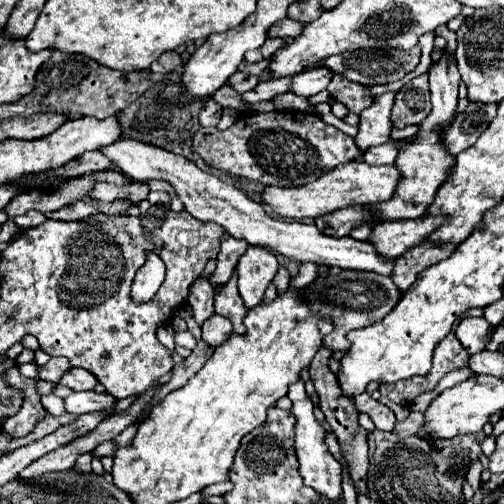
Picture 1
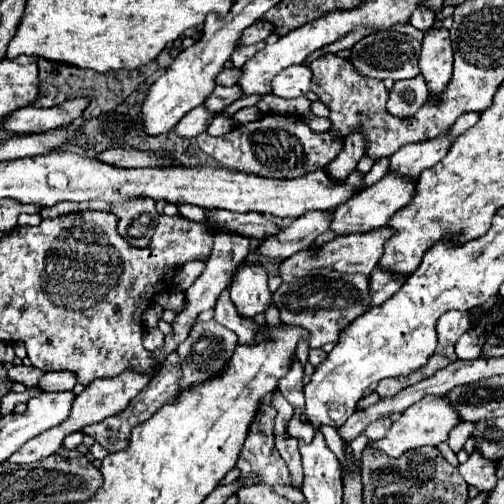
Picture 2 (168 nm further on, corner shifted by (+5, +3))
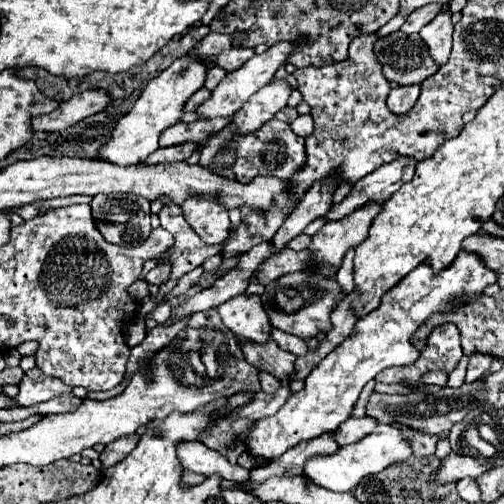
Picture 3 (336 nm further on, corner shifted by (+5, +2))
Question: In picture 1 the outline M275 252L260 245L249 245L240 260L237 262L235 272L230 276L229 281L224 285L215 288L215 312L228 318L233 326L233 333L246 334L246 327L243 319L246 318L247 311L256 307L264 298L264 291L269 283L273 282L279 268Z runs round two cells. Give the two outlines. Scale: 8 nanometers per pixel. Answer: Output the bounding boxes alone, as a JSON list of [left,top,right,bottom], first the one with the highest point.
[[237,245,279,309],[215,272,247,334]]

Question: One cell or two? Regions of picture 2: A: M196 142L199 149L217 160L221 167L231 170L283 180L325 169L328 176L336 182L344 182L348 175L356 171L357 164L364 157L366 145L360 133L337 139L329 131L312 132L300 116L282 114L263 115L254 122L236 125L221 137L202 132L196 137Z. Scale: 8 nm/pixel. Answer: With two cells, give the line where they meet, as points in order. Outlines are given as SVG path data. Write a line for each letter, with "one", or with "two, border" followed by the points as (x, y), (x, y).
A: two, border (344, 139), (338, 154), (323, 168)

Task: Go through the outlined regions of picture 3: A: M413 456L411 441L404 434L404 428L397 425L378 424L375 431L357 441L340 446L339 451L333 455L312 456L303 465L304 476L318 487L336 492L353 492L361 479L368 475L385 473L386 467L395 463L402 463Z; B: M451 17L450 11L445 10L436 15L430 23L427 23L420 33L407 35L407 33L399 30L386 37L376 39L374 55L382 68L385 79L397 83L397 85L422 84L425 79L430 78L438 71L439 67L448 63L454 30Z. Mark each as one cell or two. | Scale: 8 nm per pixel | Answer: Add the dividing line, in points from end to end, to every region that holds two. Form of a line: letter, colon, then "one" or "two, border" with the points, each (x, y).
A: one
B: two, border (419, 33), (418, 35), (426, 45), (430, 56), (439, 66)

